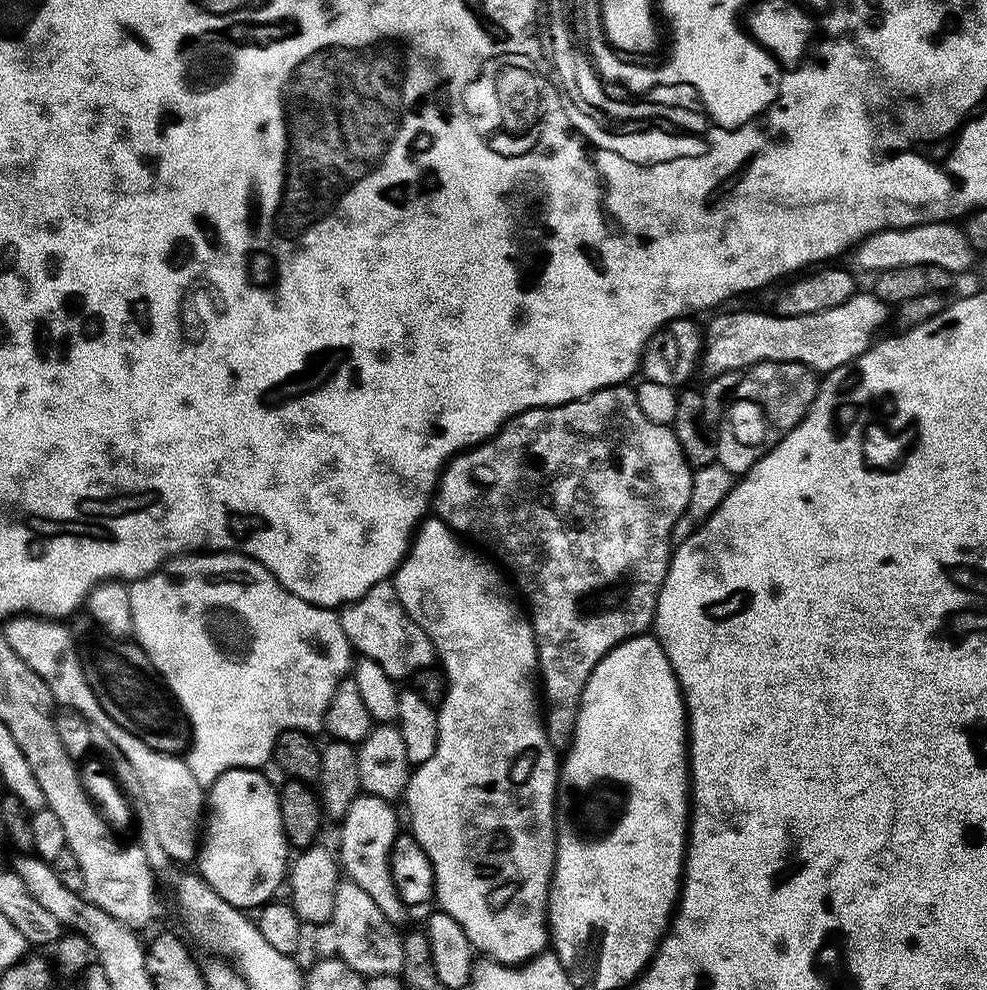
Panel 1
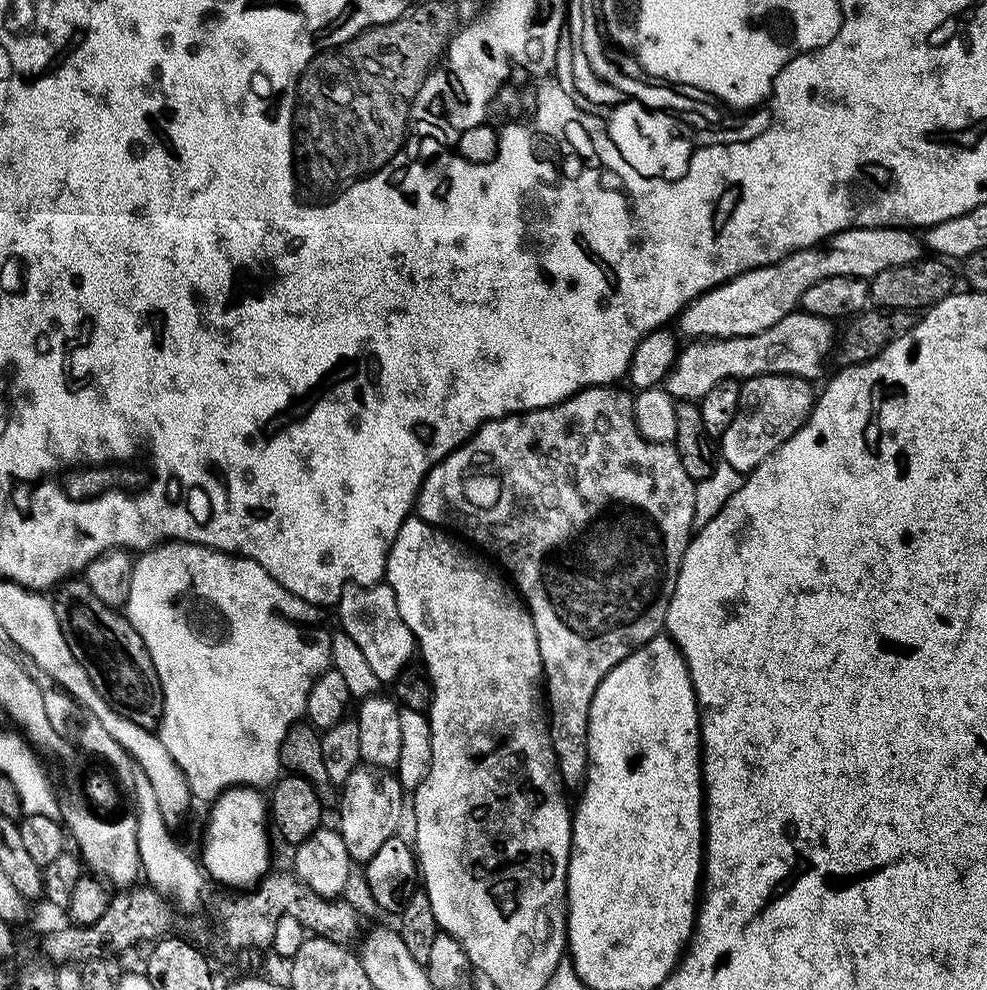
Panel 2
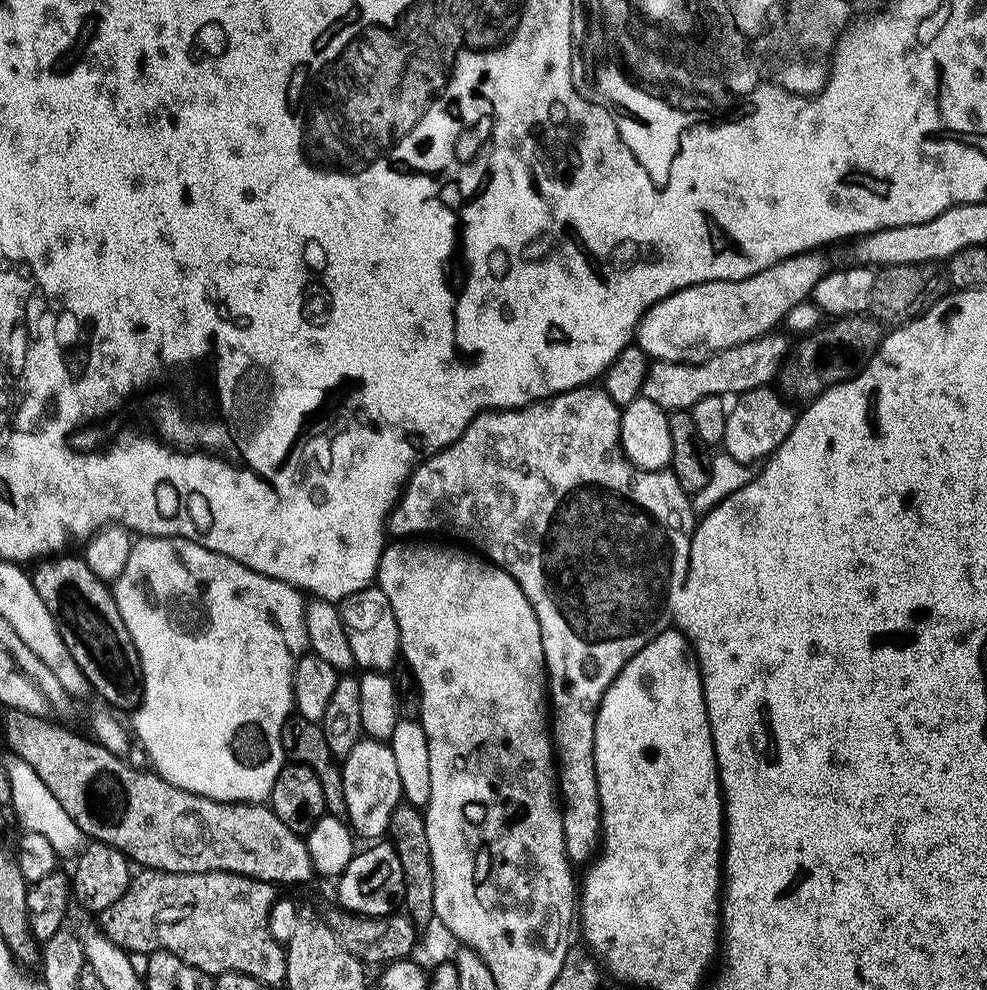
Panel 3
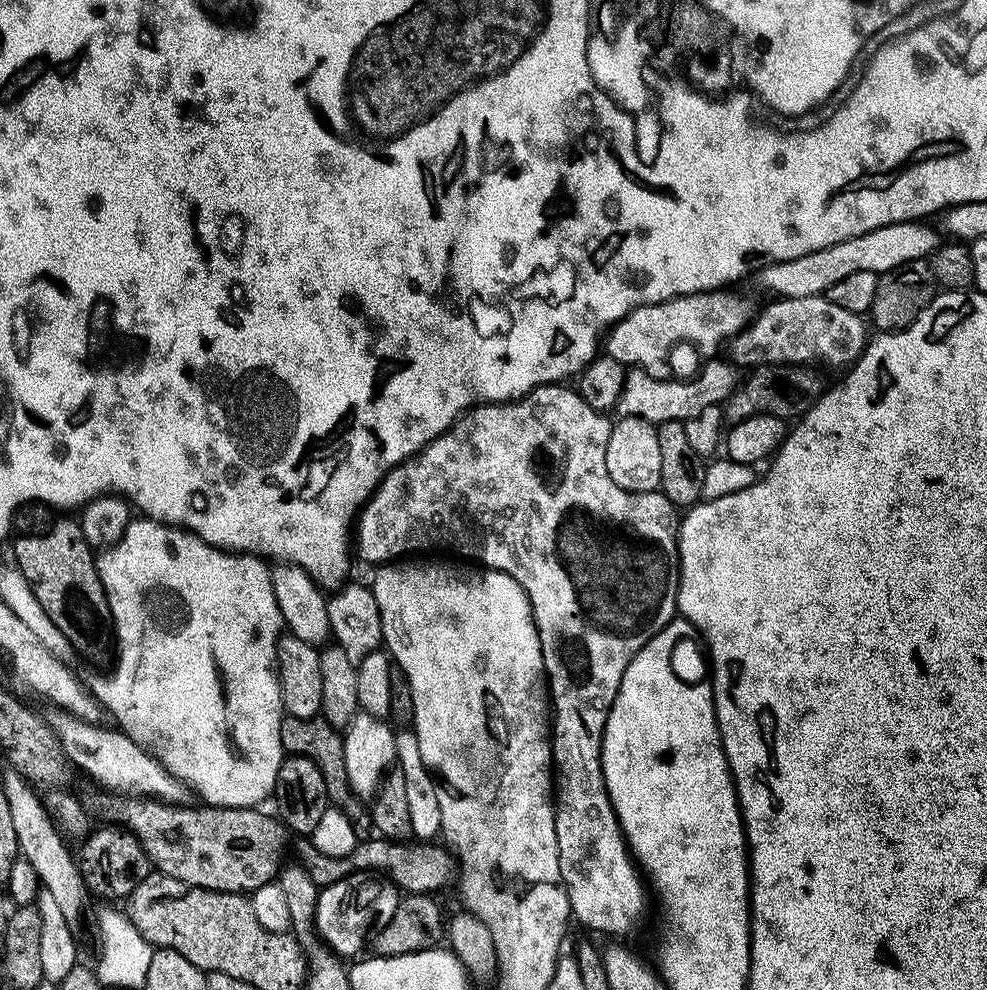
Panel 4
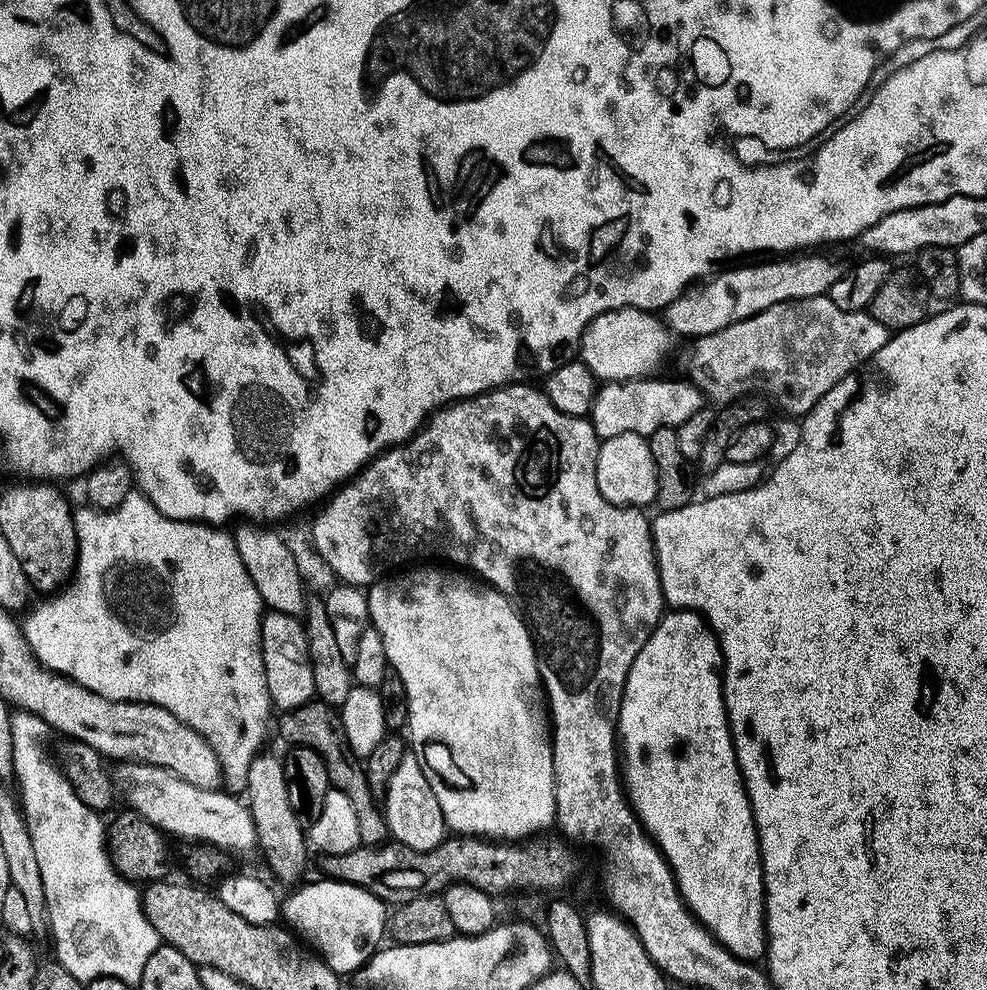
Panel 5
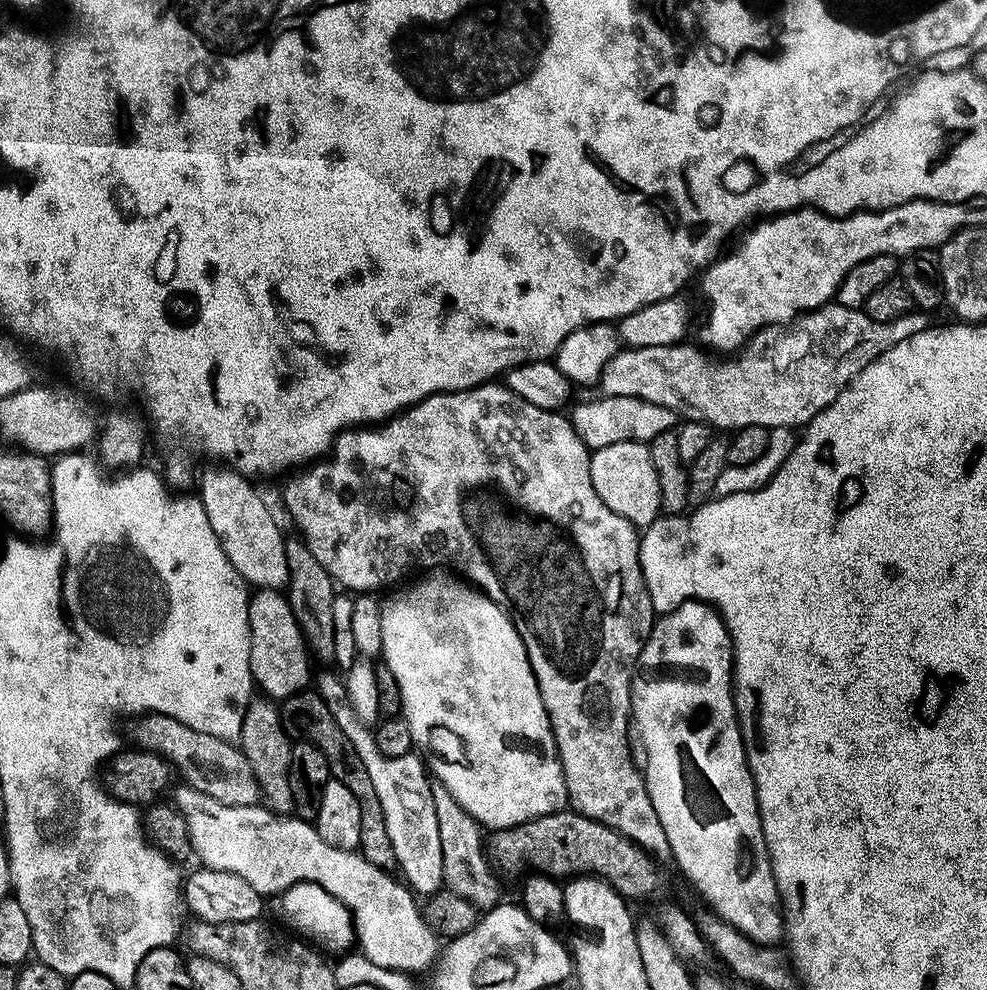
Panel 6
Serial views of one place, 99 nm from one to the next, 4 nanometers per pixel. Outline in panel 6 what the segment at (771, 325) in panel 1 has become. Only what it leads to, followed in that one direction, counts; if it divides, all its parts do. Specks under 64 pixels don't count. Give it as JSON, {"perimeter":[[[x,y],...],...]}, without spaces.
{"perimeter":[[[600,396],[588,400],[570,412],[572,426],[578,438],[588,447],[595,450],[602,446],[614,446],[614,442],[639,440],[647,442],[658,434],[673,431],[678,417],[666,406],[658,406],[638,396]]]}

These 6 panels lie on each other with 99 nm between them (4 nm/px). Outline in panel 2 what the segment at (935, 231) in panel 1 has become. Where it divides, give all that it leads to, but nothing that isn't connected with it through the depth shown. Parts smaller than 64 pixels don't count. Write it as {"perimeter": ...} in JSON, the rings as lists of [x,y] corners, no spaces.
{"perimeter":[[[851,228],[828,237],[824,243],[813,248],[791,252],[773,264],[751,268],[749,272],[734,276],[717,288],[702,293],[680,313],[679,335],[718,340],[731,336],[753,336],[774,326],[774,322],[782,322],[786,314],[797,311],[802,294],[810,290],[814,282],[822,282],[822,278],[871,278],[887,268],[906,266],[921,259],[921,256],[922,240],[915,231],[907,228]]]}

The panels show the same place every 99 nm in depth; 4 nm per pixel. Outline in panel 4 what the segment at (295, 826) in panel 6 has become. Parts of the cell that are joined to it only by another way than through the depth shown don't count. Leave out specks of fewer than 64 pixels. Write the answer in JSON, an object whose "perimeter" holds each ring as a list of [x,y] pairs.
{"perimeter":[[[57,711],[50,723],[64,753],[77,769],[98,780],[109,793],[123,794],[133,798],[155,798],[170,804],[181,803],[186,786],[173,773],[167,772],[163,764],[151,751],[133,742],[125,732],[88,724],[77,716]]]}

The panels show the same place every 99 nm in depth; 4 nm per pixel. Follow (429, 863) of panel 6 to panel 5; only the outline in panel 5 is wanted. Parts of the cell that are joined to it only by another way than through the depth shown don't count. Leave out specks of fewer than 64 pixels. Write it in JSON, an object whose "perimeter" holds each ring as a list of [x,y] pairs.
{"perimeter":[[[406,754],[402,762],[398,762],[398,770],[394,770],[382,793],[382,807],[384,818],[388,822],[388,831],[395,843],[405,844],[419,852],[428,852],[446,839],[442,806],[438,806],[438,798],[434,798],[430,782],[426,782],[424,765],[419,755]]]}

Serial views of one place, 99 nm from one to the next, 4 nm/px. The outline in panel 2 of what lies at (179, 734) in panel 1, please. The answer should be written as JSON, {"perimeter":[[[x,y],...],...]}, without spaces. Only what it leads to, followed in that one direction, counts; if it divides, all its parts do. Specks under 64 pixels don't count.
{"perimeter":[[[83,578],[63,581],[55,589],[52,605],[72,659],[90,674],[90,682],[94,682],[98,694],[102,694],[122,718],[130,718],[130,722],[138,722],[143,728],[155,729],[164,716],[164,691],[158,670],[154,670],[154,662],[146,650],[146,642],[142,642],[127,615],[106,606]]]}

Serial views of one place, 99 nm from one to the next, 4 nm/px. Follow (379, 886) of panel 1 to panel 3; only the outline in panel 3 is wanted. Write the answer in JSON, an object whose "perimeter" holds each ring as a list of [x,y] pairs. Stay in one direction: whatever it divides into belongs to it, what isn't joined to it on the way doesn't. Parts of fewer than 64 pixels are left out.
{"perimeter":[[[362,738],[350,750],[348,756],[343,757],[342,771],[344,774],[344,793],[346,794],[346,817],[353,833],[360,836],[364,842],[376,842],[381,839],[380,836],[389,831],[392,827],[392,815],[396,805],[402,800],[402,782],[398,782],[398,765],[394,763],[394,754],[391,747],[383,740],[374,740],[371,738]]]}

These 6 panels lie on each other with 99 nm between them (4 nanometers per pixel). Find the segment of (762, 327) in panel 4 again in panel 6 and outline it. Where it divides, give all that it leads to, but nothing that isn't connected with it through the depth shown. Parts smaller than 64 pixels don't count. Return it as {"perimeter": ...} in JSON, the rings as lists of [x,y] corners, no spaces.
{"perimeter":[[[829,302],[812,312],[801,312],[787,324],[769,324],[767,328],[760,329],[731,358],[713,358],[703,347],[689,342],[671,346],[625,347],[618,350],[610,362],[606,362],[600,375],[598,392],[600,396],[638,396],[658,406],[668,407],[684,420],[703,420],[714,430],[735,430],[746,426],[762,426],[769,430],[799,429],[826,410],[826,406],[838,398],[842,389],[862,370],[866,370],[870,362],[886,354],[890,346],[898,346],[898,342],[906,342],[906,338],[926,330],[930,320],[924,316],[927,315],[923,311],[913,310],[890,322],[878,322],[859,308]]]}

